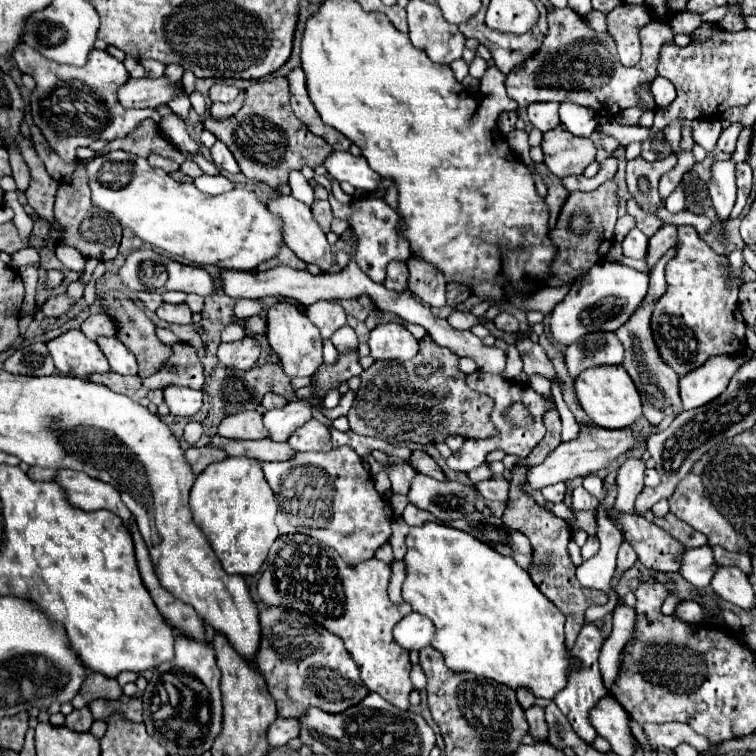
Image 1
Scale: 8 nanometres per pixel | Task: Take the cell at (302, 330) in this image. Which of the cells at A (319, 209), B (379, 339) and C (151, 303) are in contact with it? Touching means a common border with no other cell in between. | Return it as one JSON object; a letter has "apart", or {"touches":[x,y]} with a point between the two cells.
{"A":"apart","B":"apart","C":"apart"}

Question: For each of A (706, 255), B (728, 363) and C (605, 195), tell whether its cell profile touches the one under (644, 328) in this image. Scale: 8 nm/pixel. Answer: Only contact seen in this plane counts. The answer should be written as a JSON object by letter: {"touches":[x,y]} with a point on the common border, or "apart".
{"A":{"touches":[657,344]},"B":{"touches":[679,394]},"C":"apart"}

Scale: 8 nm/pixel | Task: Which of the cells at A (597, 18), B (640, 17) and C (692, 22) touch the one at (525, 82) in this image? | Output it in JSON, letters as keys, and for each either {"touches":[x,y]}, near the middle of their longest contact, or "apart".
{"A":{"touches":[591,27]},"B":{"touches":[639,43]},"C":{"touches":[672,27]}}

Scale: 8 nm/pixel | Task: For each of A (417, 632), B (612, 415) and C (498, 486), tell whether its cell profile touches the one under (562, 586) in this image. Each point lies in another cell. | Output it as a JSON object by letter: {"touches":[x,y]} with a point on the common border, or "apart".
{"A":"apart","B":"apart","C":{"touches":[508,490]}}

